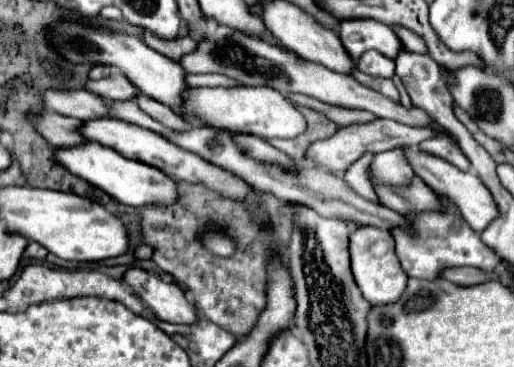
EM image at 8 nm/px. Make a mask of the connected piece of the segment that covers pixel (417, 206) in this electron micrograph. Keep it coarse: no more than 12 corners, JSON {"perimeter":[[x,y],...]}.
{"perimeter":[[417,176],[407,190],[375,186],[381,204],[401,216],[443,210]]}

